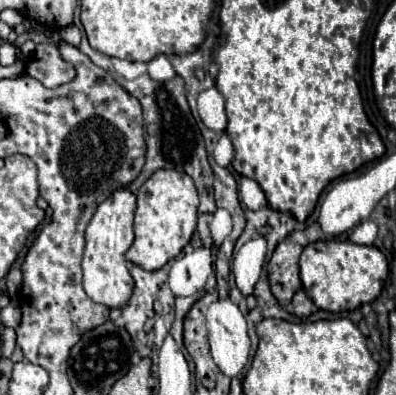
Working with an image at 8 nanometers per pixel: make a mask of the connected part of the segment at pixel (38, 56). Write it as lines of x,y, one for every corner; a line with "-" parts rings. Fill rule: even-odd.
39,43
35,55
27,63
27,73
41,81
45,87
59,87
75,79
73,67
65,63
53,43

